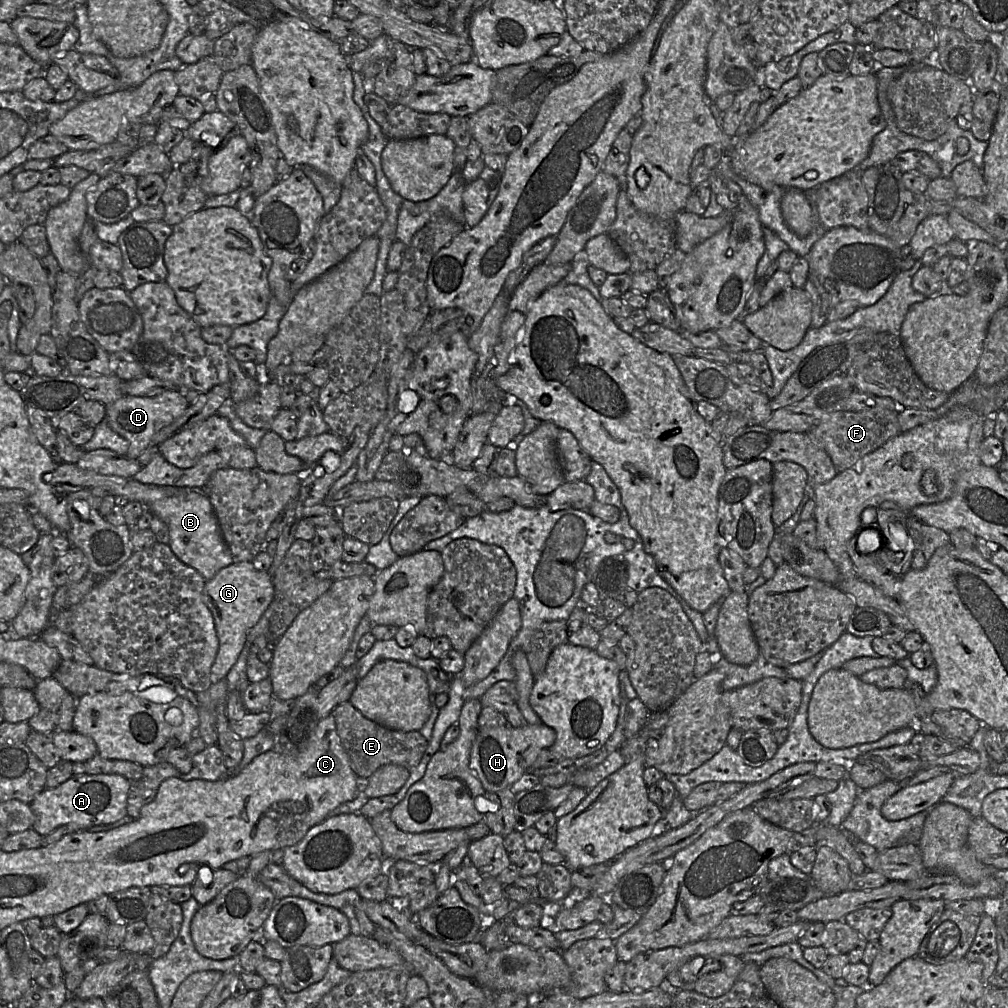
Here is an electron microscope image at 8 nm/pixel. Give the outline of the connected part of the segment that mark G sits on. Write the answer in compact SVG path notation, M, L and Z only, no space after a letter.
M252 562L232 563L221 569L216 575L205 582L202 591L202 600L211 612L218 638L218 651L211 667L211 683L225 679L236 663L246 642L248 631L253 628L274 599L274 585L269 572L256 570Z

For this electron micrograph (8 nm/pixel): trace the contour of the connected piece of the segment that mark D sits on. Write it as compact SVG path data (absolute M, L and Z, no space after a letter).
M166 391L154 397L124 395L114 403L105 406L105 420L108 425L130 444L125 456L136 459L149 446L153 436L181 417L190 405L184 391Z

